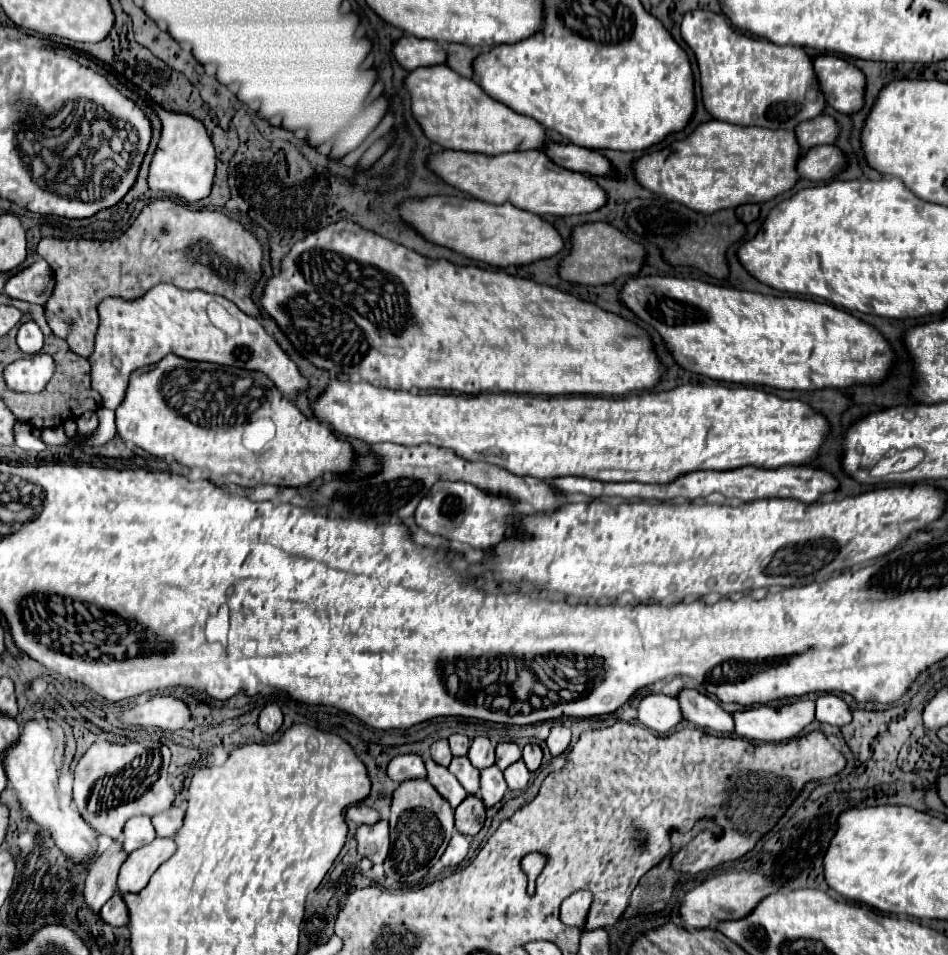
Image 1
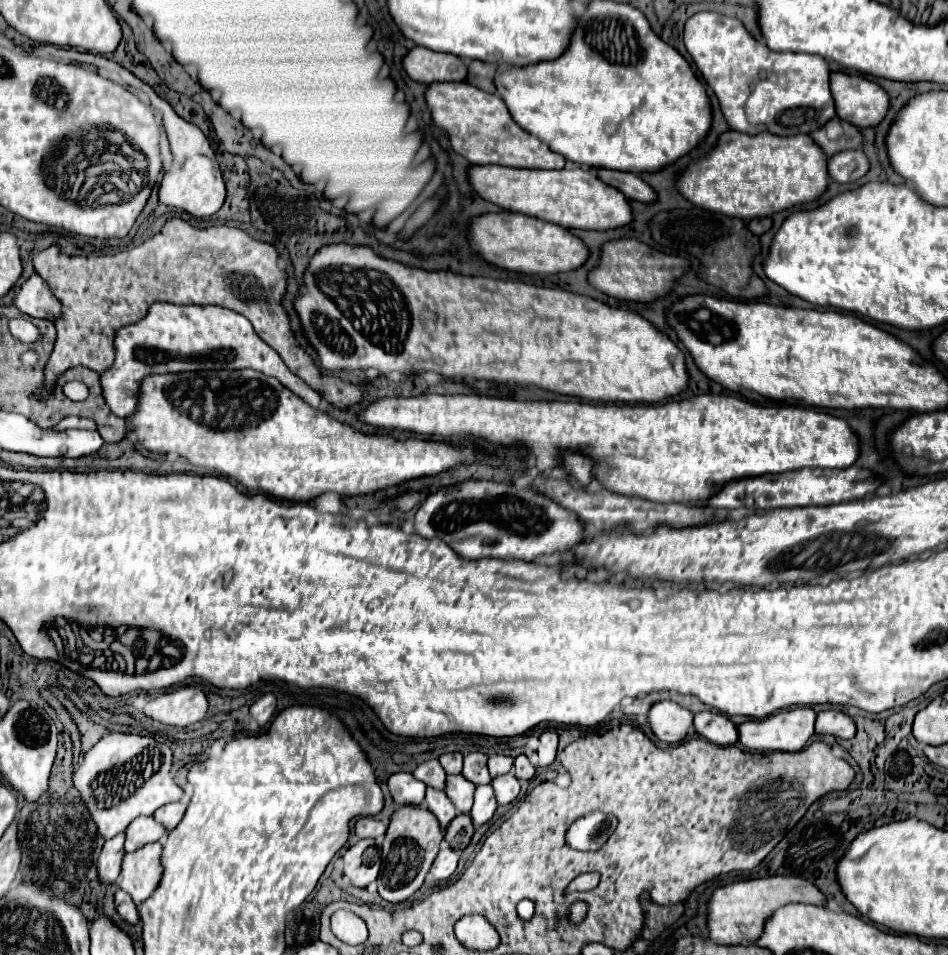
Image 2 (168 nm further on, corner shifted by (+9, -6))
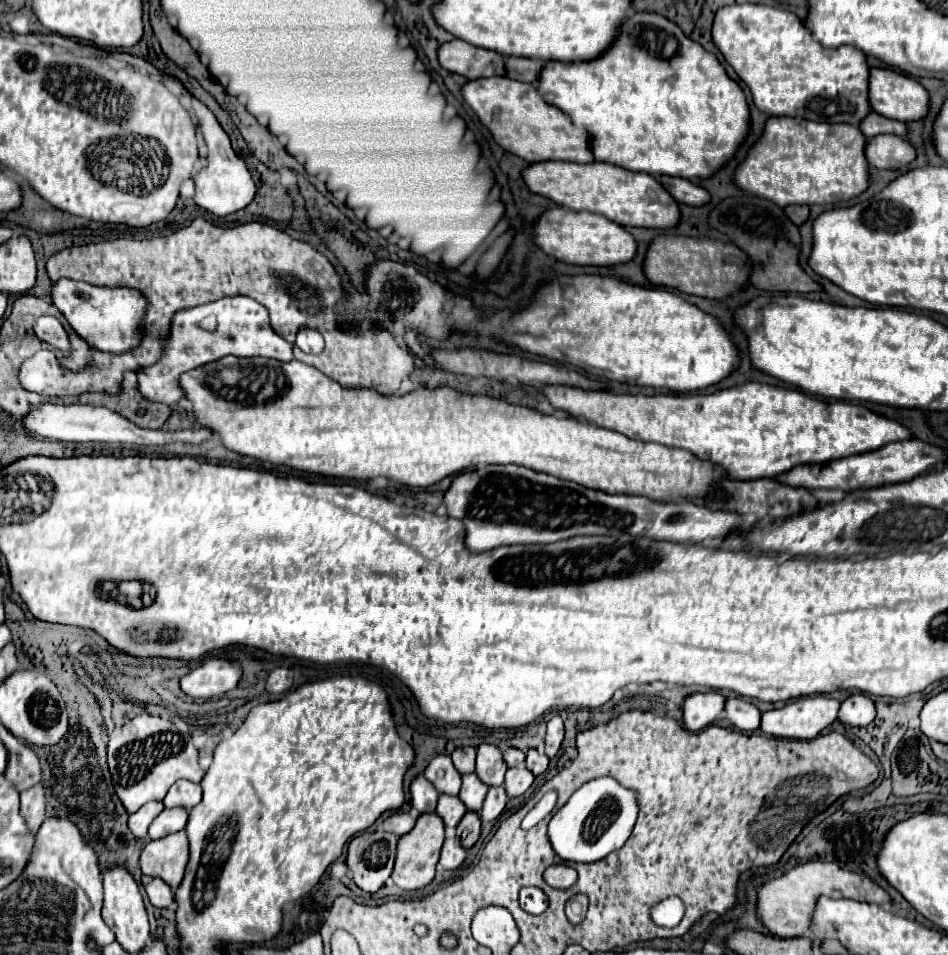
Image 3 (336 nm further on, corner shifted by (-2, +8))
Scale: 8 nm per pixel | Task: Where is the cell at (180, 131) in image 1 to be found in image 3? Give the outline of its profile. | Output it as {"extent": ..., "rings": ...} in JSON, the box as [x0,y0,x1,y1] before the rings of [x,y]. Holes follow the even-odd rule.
{"extent":[191,99,257,217],"rings":[[[191,99],[191,105],[195,109],[195,115],[199,119],[199,129],[201,129],[203,137],[205,137],[207,149],[209,149],[207,169],[199,171],[193,177],[195,185],[197,185],[195,203],[199,207],[203,207],[205,211],[217,215],[217,217],[225,217],[225,215],[231,215],[231,213],[235,213],[239,209],[245,209],[255,199],[255,193],[257,193],[257,187],[255,187],[255,183],[251,179],[251,173],[249,173],[245,161],[233,151],[229,135],[223,131],[223,127],[215,119],[215,115],[197,99]]]}

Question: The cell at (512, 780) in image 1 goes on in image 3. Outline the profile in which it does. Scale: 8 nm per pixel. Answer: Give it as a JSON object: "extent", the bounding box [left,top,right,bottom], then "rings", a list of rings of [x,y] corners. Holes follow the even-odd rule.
{"extent":[503,765,535,799],"rings":[[[521,765],[521,767],[511,767],[511,769],[507,769],[503,787],[505,787],[505,791],[507,791],[507,797],[513,799],[513,797],[523,795],[523,793],[531,787],[533,781],[535,781],[533,773],[527,771],[527,769]]]}

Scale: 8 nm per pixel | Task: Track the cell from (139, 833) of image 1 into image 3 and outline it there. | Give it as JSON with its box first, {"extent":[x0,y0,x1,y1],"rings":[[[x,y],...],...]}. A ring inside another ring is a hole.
{"extent":[149,807,189,839],"rings":[[[175,807],[175,809],[163,809],[161,815],[151,823],[149,837],[151,839],[159,839],[163,835],[181,831],[181,829],[185,829],[187,819],[189,819],[189,813],[185,809],[179,809],[179,807]]]}

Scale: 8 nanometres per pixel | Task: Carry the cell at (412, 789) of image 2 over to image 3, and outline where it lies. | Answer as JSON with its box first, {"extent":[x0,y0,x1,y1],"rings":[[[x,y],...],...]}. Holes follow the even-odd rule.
{"extent":[411,775,437,815],"rings":[[[419,775],[411,783],[411,805],[417,811],[417,815],[435,811],[437,807],[437,791],[423,775]]]}

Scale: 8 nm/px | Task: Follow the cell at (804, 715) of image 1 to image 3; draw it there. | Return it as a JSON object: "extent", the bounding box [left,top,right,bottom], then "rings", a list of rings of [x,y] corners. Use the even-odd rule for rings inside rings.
{"extent":[761,697,841,739],"rings":[[[801,697],[781,709],[763,713],[761,731],[781,739],[813,739],[837,719],[841,703],[831,697]]]}

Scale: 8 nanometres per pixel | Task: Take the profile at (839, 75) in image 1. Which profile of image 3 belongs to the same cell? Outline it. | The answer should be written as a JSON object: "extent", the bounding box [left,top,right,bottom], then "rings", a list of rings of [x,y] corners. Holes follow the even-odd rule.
{"extent":[871,69,929,121],"rings":[[[871,69],[871,107],[897,121],[919,121],[929,113],[929,93],[915,79],[893,69]]]}

